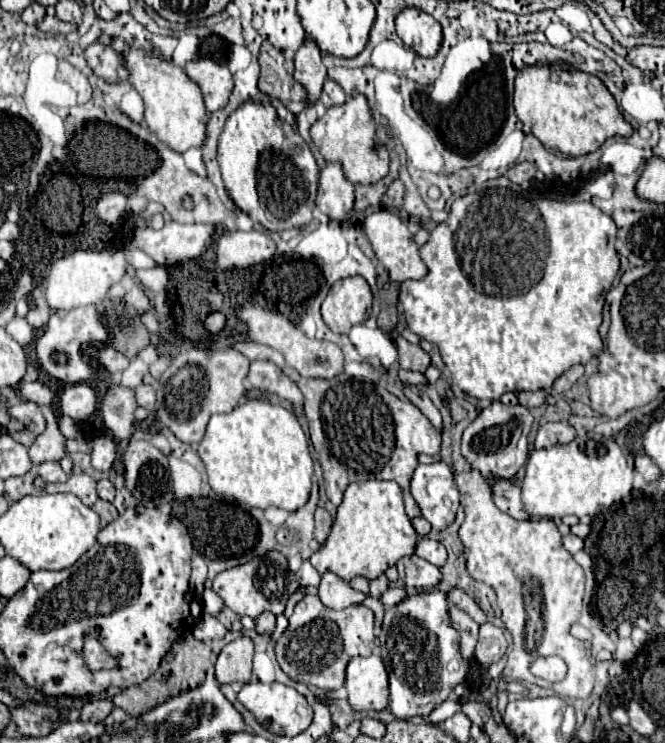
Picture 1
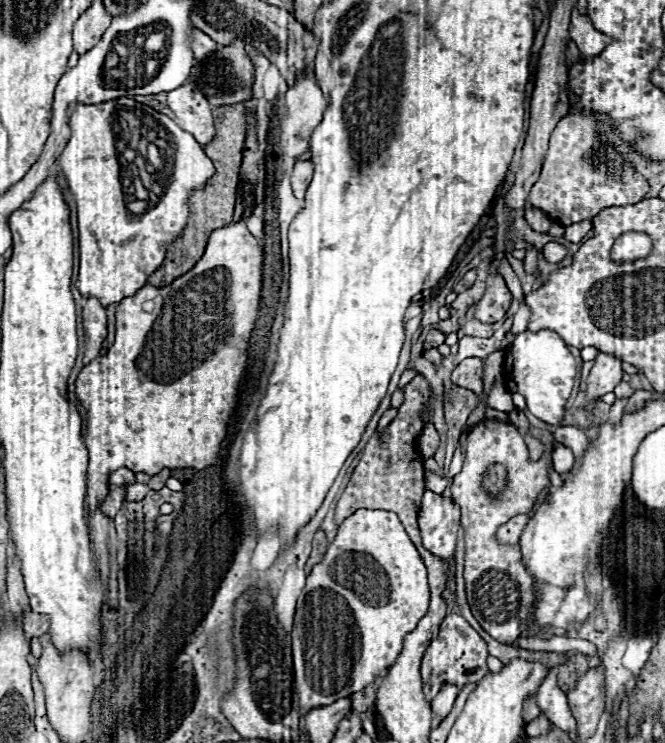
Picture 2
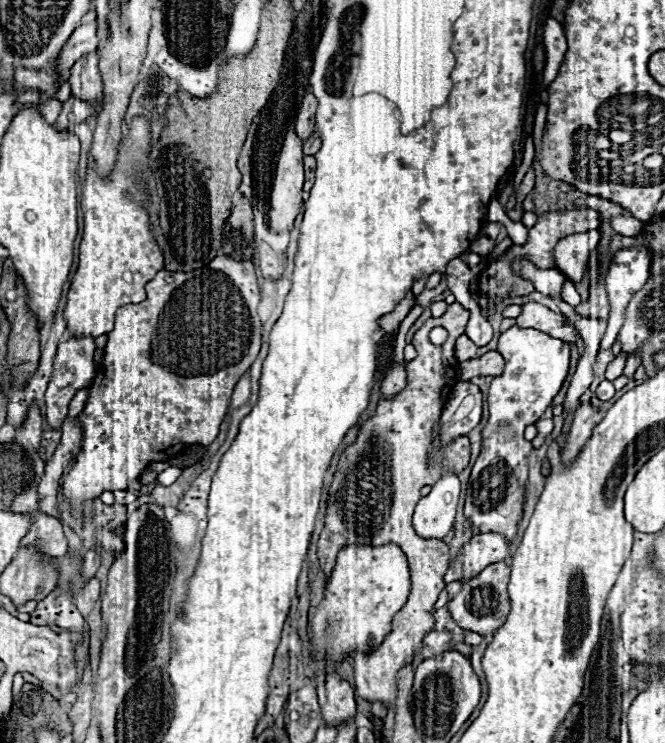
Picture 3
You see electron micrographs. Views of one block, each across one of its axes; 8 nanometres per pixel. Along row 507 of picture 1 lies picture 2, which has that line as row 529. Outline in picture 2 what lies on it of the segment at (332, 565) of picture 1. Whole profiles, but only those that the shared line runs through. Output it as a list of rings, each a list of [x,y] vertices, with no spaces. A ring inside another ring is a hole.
[[[362,508],[342,522],[322,562],[316,564],[312,574],[306,578],[306,588],[302,590],[300,602],[318,588],[340,594],[352,608],[354,620],[362,634],[362,656],[352,668],[348,684],[340,692],[298,692],[304,714],[314,706],[332,704],[338,698],[346,698],[352,692],[360,692],[364,686],[372,684],[382,670],[396,662],[404,636],[416,628],[430,602],[426,566],[404,532],[398,516],[388,510]]]

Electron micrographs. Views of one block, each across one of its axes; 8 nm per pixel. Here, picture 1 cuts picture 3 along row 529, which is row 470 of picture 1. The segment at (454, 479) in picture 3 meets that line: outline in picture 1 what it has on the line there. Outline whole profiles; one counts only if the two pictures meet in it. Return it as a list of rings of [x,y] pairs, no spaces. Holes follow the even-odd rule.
[[[436,460],[434,464],[418,464],[412,476],[412,496],[432,528],[442,530],[454,522],[460,494],[446,462]]]

